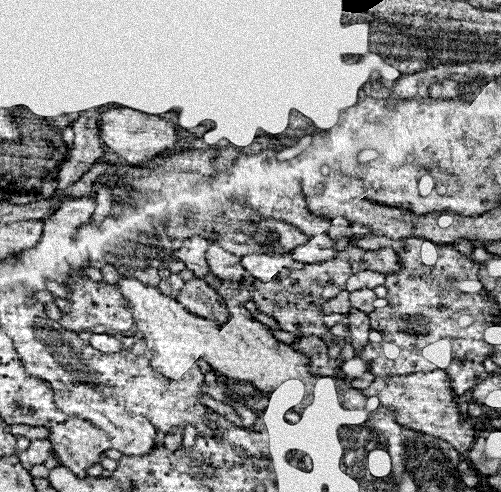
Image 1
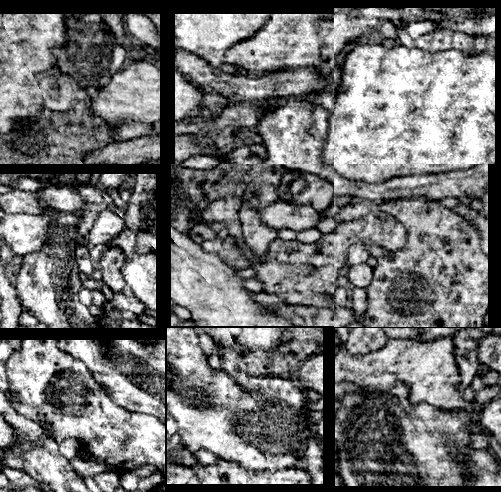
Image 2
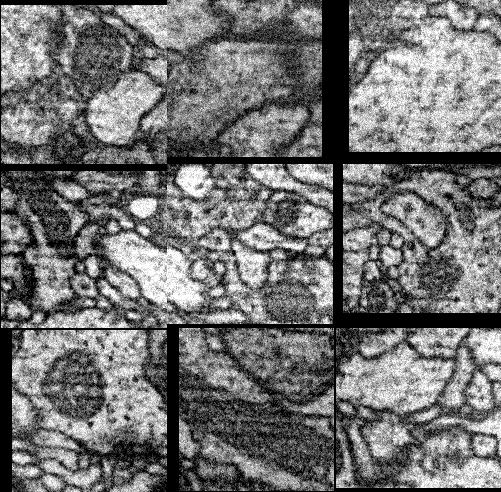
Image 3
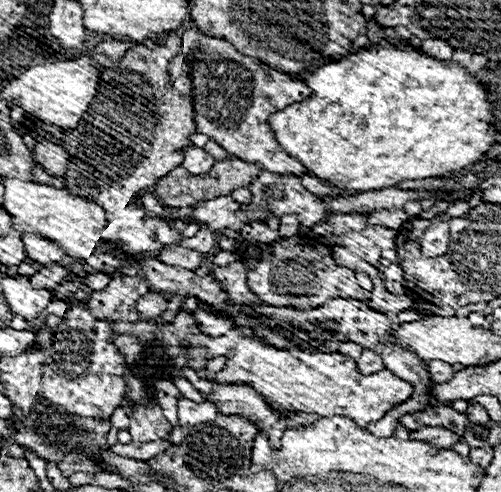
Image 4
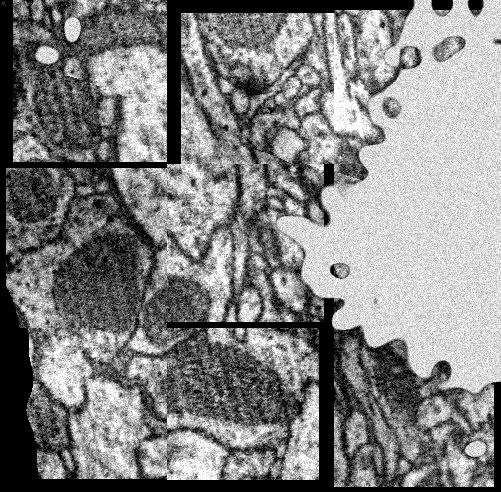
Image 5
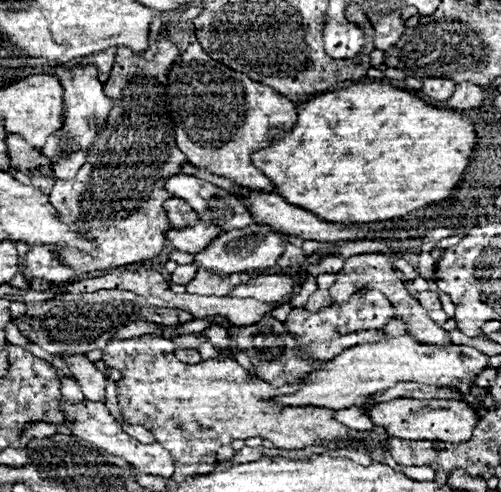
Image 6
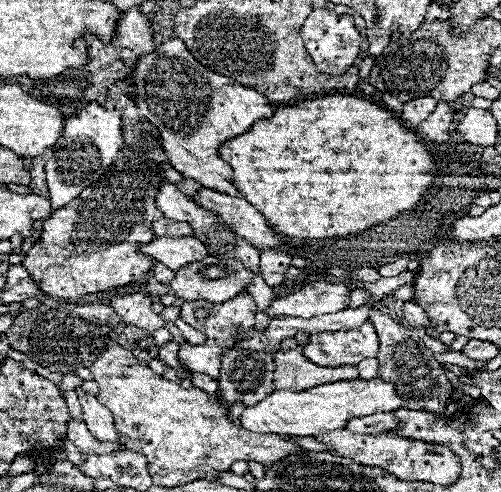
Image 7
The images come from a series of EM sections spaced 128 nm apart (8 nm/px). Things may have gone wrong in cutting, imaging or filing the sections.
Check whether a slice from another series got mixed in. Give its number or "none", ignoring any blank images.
none

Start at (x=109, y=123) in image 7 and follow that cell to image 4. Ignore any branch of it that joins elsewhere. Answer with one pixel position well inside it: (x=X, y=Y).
(x=67, y=22)

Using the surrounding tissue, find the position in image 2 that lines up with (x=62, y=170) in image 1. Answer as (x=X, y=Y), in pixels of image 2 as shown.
(x=95, y=141)

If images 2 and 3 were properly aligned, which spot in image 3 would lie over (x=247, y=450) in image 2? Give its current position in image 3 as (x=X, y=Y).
(x=261, y=460)

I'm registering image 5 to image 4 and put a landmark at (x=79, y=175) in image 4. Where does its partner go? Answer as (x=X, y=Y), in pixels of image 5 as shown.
(x=267, y=406)

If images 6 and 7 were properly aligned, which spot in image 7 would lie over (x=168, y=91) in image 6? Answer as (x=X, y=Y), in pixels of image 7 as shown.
(x=152, y=91)

